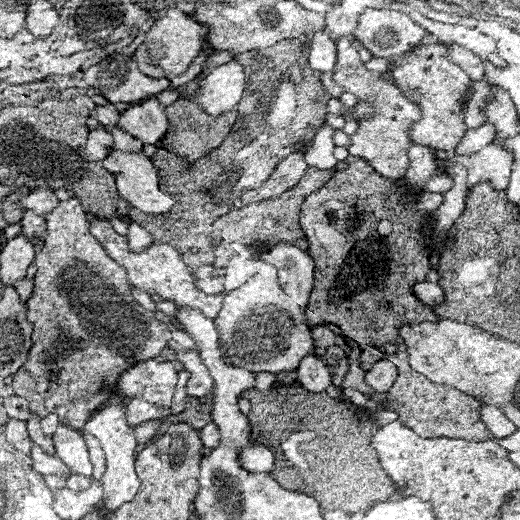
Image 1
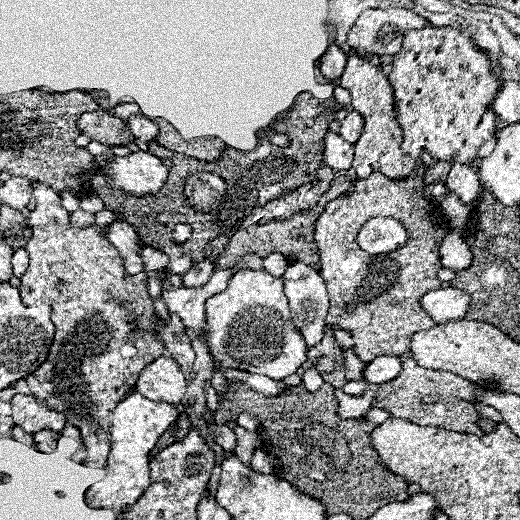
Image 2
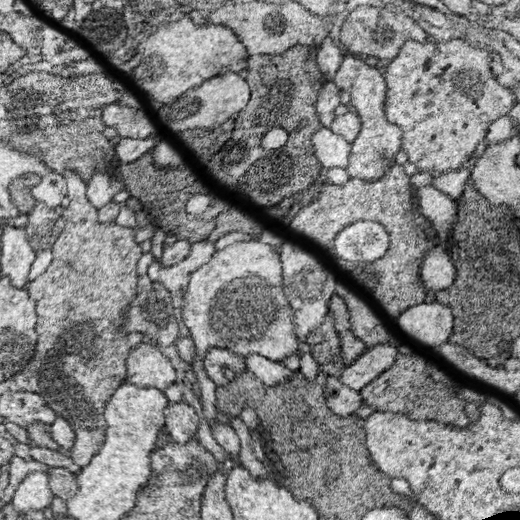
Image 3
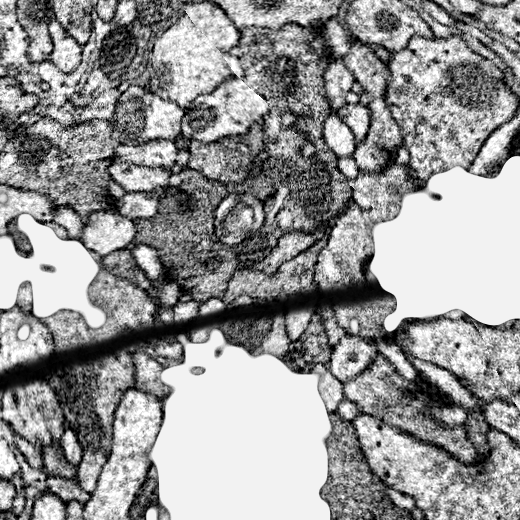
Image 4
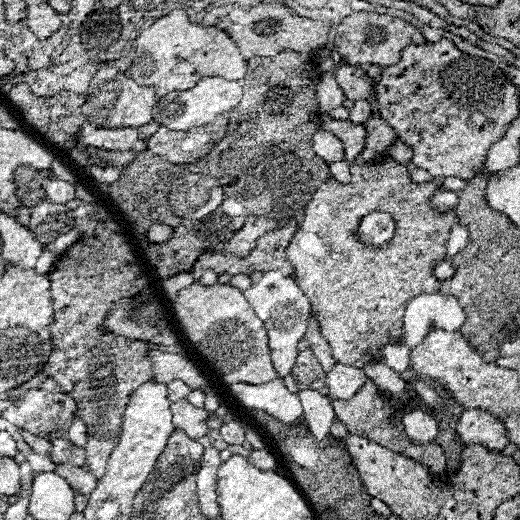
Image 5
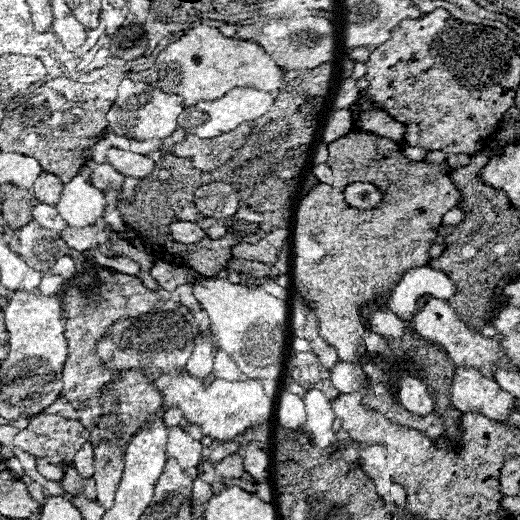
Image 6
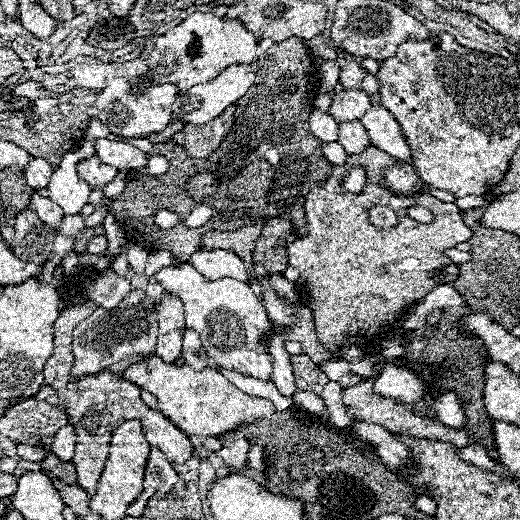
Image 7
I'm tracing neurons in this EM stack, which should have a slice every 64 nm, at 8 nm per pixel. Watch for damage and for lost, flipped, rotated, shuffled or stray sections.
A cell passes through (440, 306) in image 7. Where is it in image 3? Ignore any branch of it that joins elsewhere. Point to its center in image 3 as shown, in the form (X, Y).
(428, 326)

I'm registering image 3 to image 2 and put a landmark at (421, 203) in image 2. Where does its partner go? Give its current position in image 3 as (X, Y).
(401, 206)

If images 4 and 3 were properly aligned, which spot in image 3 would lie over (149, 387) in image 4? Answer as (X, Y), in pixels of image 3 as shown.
(145, 378)

